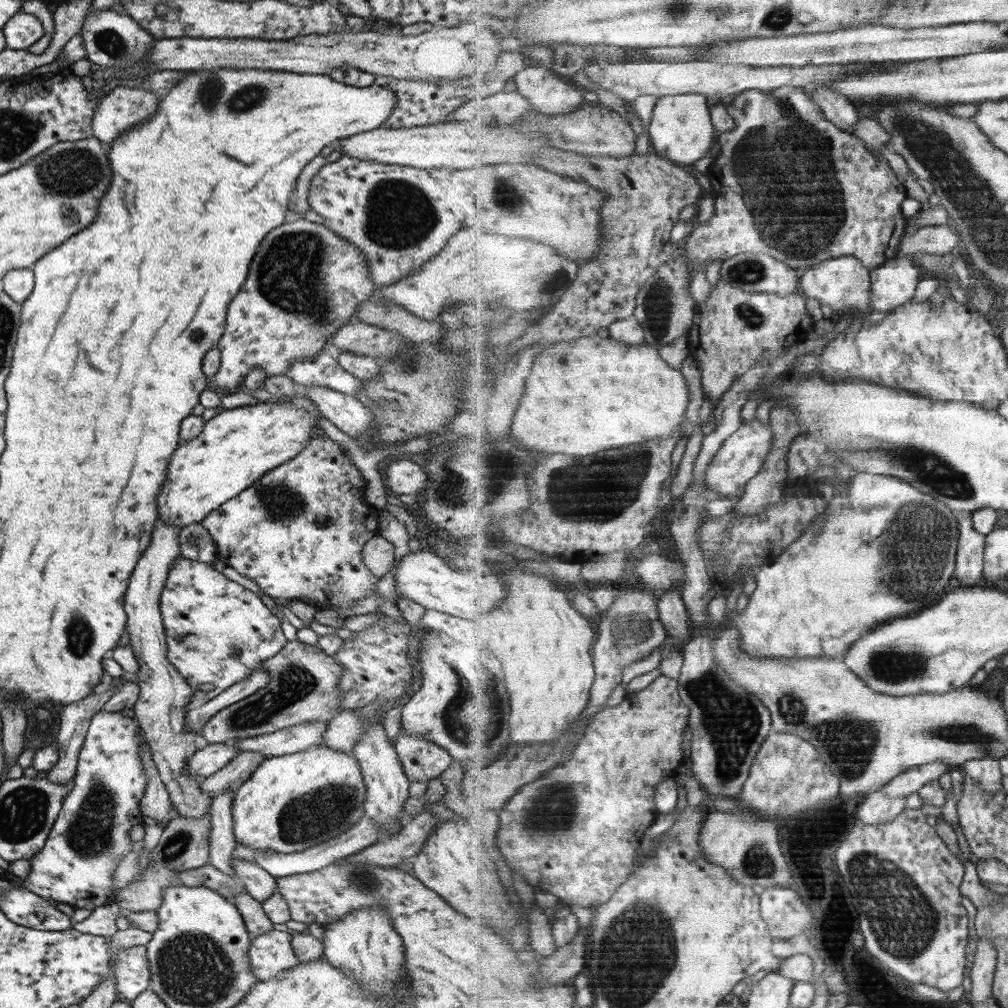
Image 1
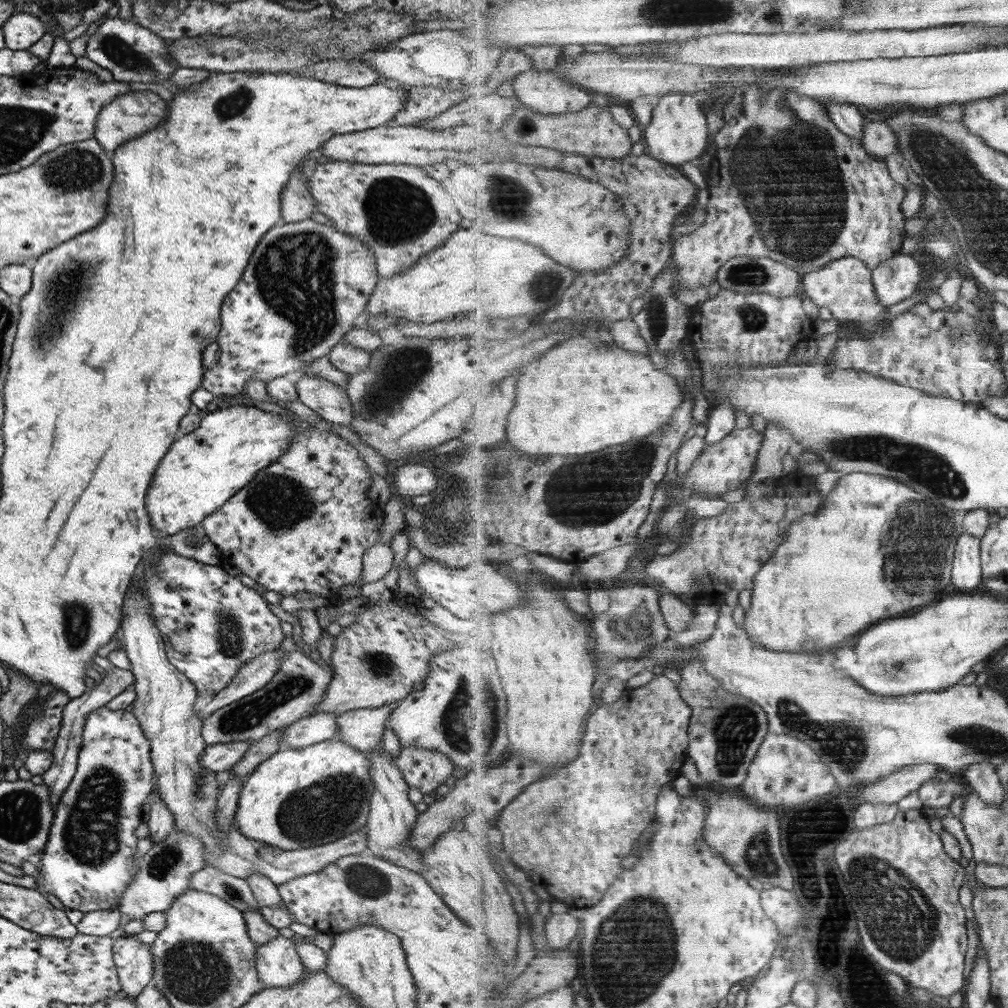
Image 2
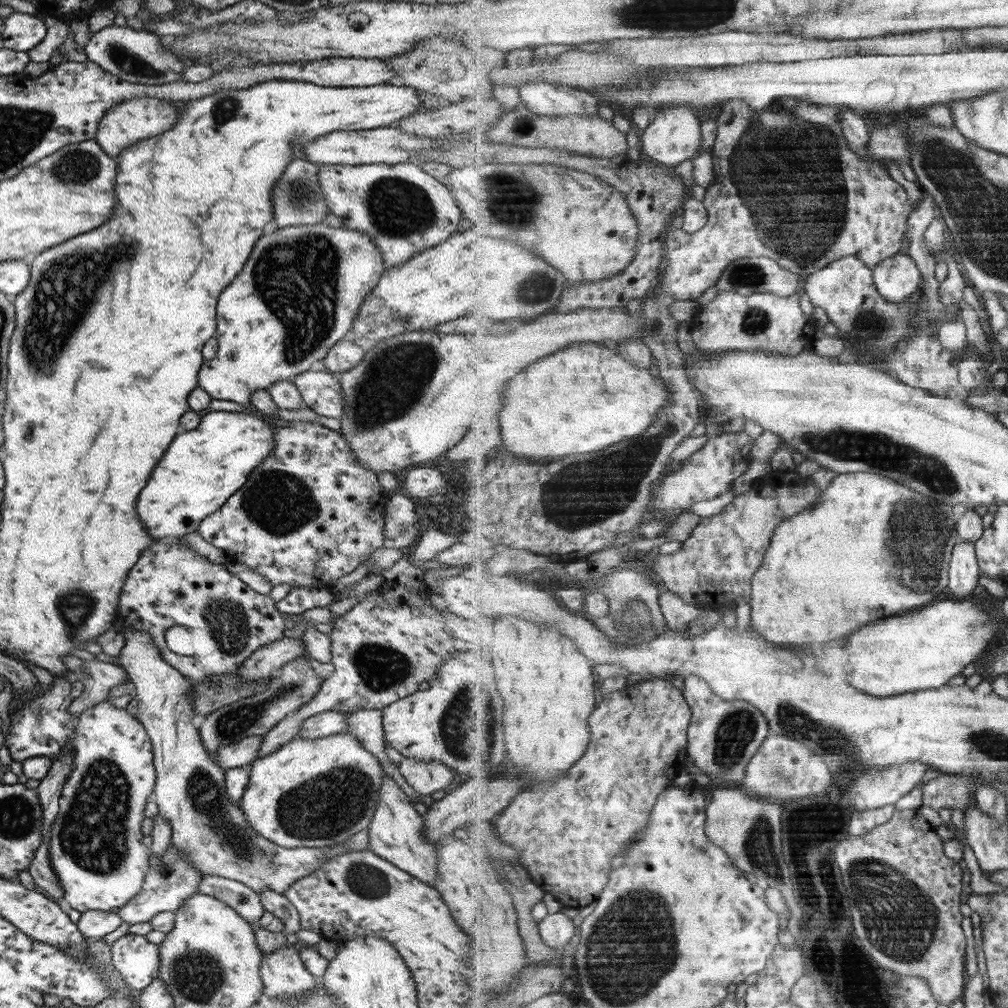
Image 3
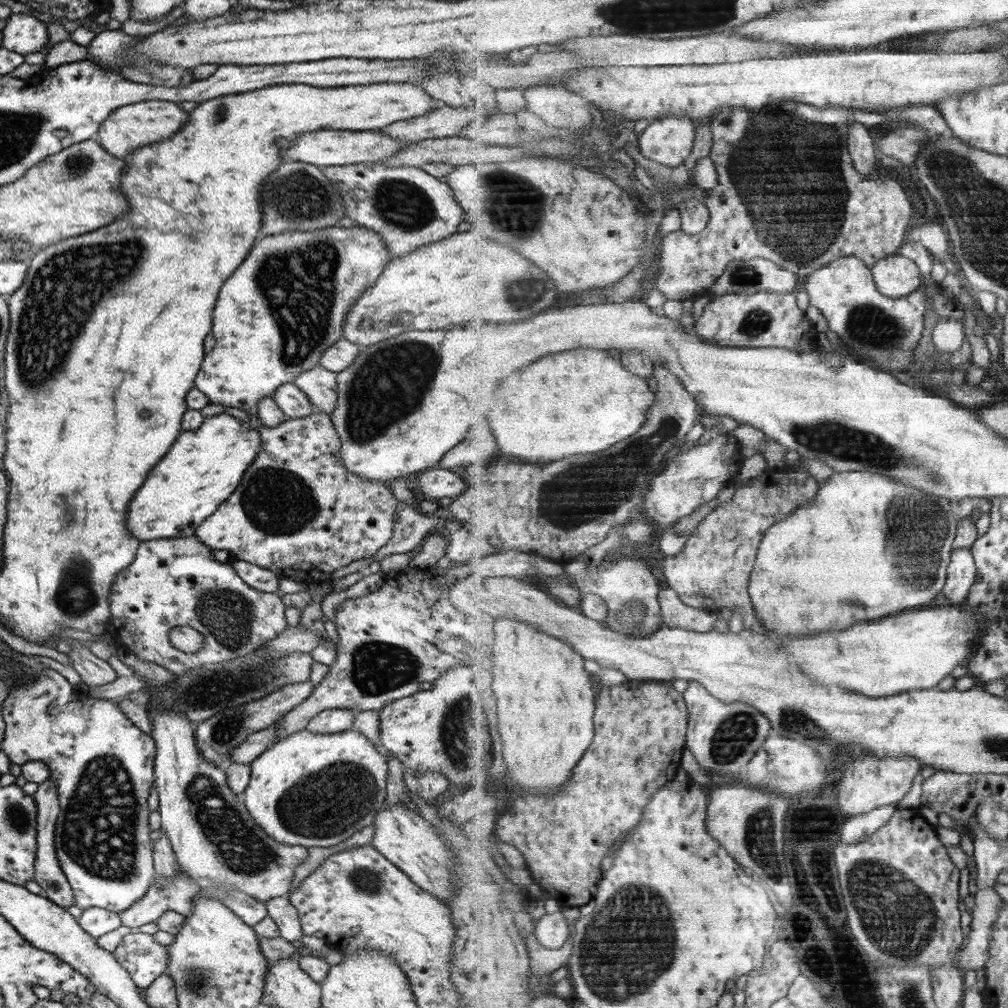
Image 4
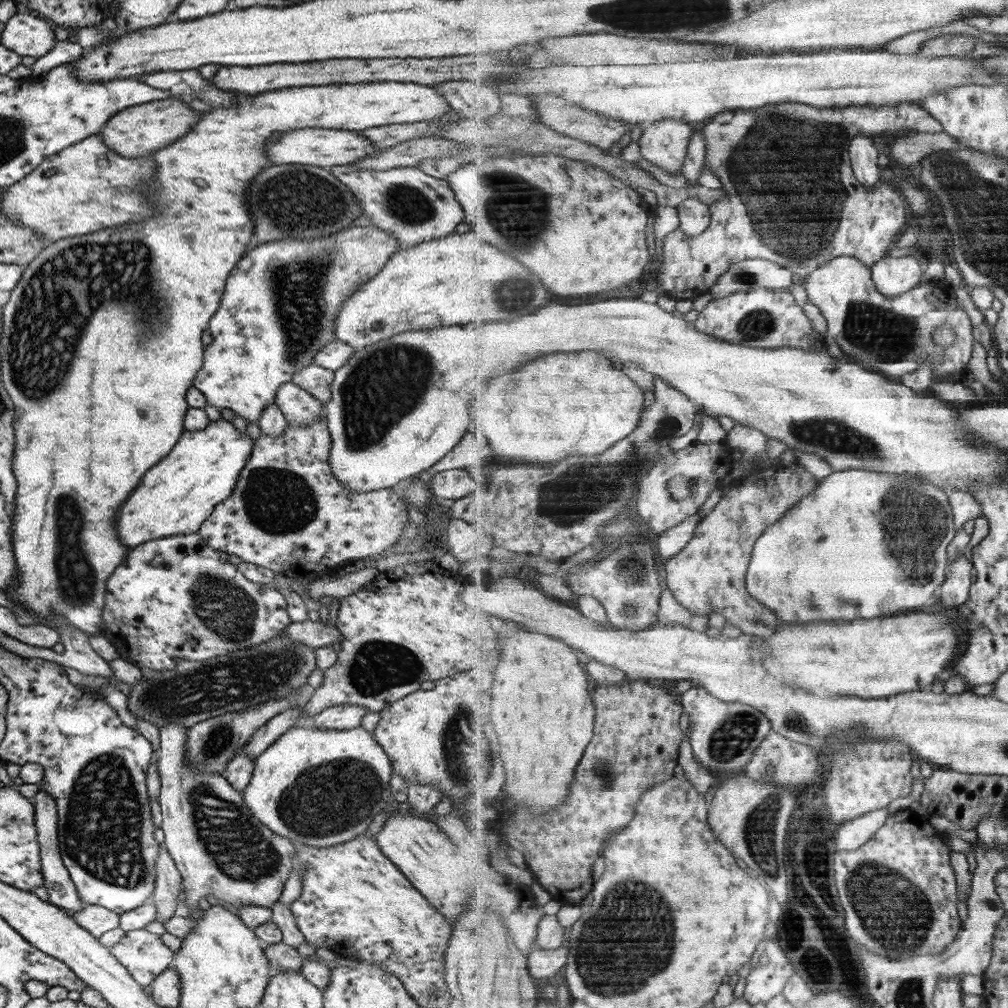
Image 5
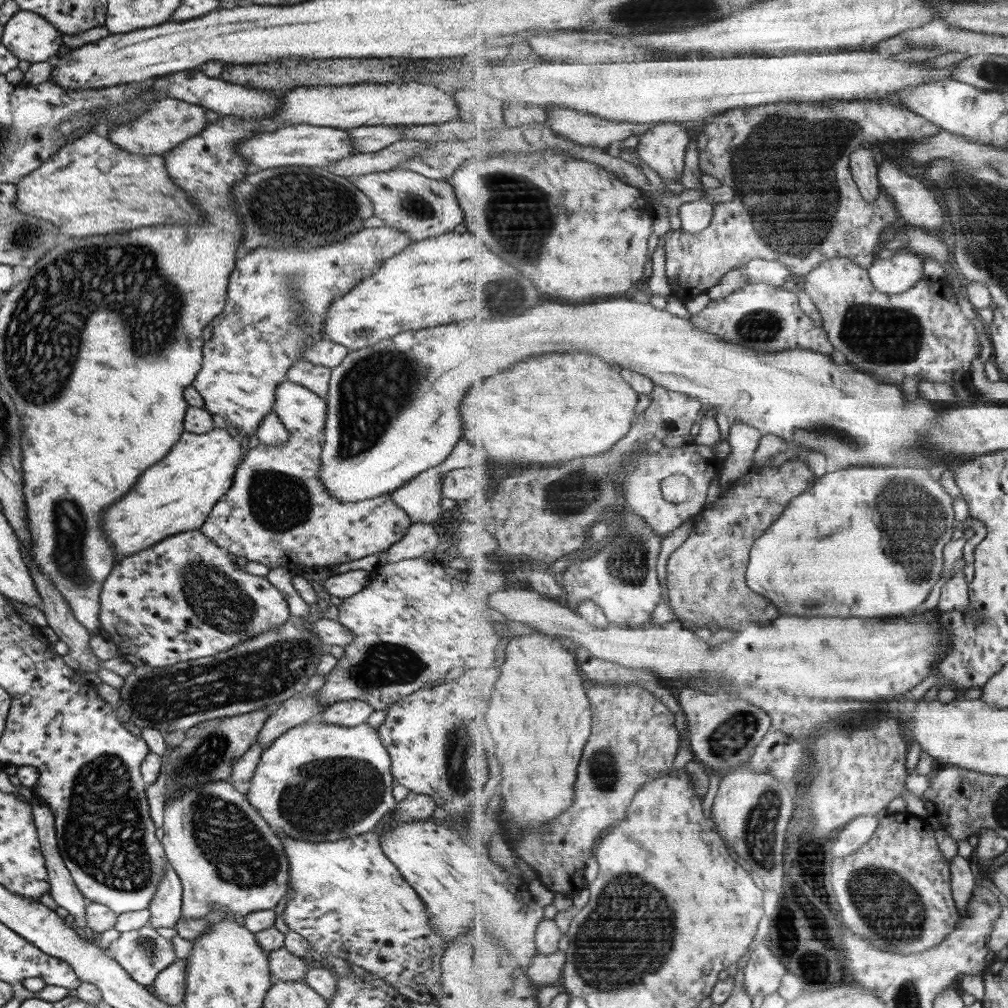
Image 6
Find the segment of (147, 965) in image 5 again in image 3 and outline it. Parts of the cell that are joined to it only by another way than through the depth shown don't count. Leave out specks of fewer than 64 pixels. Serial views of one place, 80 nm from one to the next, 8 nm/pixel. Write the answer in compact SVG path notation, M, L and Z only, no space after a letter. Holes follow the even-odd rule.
M127 933L111 944L110 952L111 965L129 991L136 994L157 979L159 951L157 946L145 940L145 936Z

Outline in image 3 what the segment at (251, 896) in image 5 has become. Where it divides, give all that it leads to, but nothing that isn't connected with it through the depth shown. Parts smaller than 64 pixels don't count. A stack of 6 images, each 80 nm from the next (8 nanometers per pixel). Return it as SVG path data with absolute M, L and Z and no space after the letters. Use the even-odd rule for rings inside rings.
M120 625L119 628L124 633L124 645L117 657L120 667L132 682L132 695L137 699L134 716L142 724L152 746L154 787L151 798L157 805L159 814L169 823L171 844L197 868L201 877L213 875L241 881L241 884L252 888L257 894L263 889L271 889L282 894L295 881L307 877L312 872L318 872L324 862L348 850L343 843L321 848L281 848L250 828L242 809L226 797L224 770L209 756L201 743L197 726L193 725L194 710L190 682L161 658L147 631L134 629L131 625Z

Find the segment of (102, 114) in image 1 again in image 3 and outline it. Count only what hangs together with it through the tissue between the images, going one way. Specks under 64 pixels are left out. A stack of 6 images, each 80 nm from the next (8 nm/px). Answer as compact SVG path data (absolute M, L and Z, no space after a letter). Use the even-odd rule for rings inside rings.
M137 97L121 101L105 112L99 120L94 141L112 158L130 144L169 130L179 118L178 105L159 97Z

